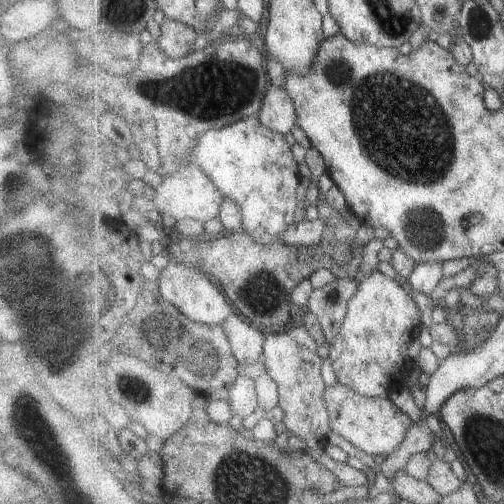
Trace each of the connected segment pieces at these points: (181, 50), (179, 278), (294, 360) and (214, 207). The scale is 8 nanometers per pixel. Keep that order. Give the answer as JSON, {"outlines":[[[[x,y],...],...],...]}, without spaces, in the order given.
{"outlines":[[[[165,19],[161,24],[157,42],[165,56],[178,59],[193,51],[198,36],[199,33],[192,26],[173,19]]],[[[170,260],[169,264],[161,270],[158,278],[160,294],[167,302],[177,306],[185,316],[189,316],[195,322],[207,324],[207,326],[219,326],[223,324],[233,313],[237,312],[231,304],[227,294],[215,283],[202,269],[197,266],[179,264]]],[[[297,326],[289,332],[269,333],[269,340],[265,342],[265,362],[269,376],[277,382],[280,401],[278,406],[284,411],[284,422],[290,435],[301,438],[307,446],[304,452],[309,452],[312,460],[327,468],[337,476],[337,482],[345,487],[364,486],[367,478],[361,470],[357,470],[347,463],[337,462],[325,452],[328,445],[327,438],[333,431],[324,392],[326,384],[321,376],[322,360],[317,354],[318,342],[311,336],[307,326]]],[[[193,163],[180,168],[175,174],[162,177],[161,183],[154,192],[155,197],[150,206],[156,208],[165,216],[173,217],[176,221],[195,219],[202,223],[207,222],[218,217],[221,206],[226,199],[223,192],[217,188],[217,184],[213,184],[209,174],[203,172],[199,166]]]]}

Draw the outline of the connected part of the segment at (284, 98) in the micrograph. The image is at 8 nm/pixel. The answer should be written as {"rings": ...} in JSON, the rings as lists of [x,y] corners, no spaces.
{"rings":[[[284,84],[284,86],[273,85],[273,88],[269,88],[258,114],[263,125],[283,135],[297,126],[297,108],[285,87]]]}

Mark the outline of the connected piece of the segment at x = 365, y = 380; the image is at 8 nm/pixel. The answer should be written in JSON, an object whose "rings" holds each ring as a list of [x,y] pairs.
{"rings":[[[378,269],[367,278],[360,278],[359,290],[349,302],[343,328],[329,345],[329,357],[338,382],[365,396],[389,399],[395,382],[403,382],[409,342],[415,337],[411,332],[419,328],[421,312],[411,294]]]}

